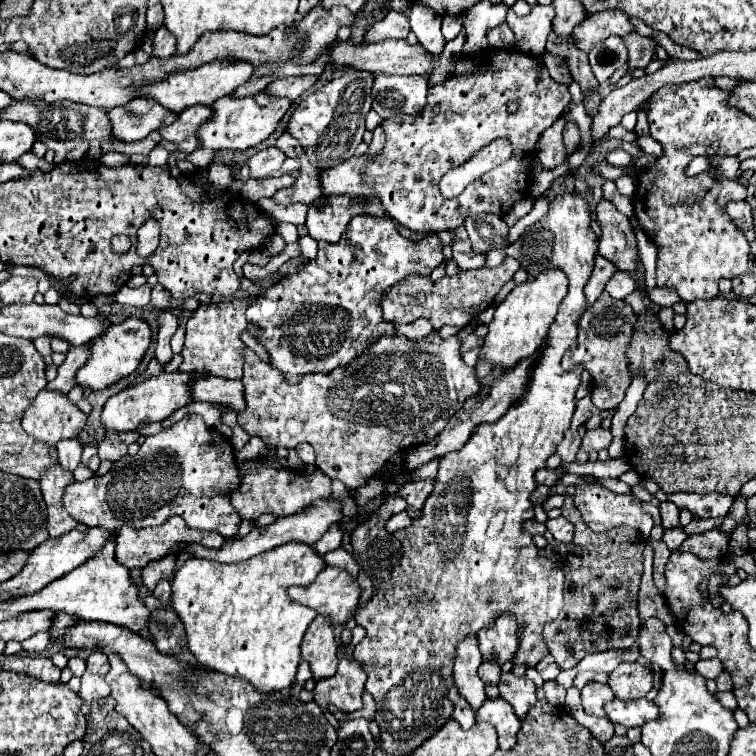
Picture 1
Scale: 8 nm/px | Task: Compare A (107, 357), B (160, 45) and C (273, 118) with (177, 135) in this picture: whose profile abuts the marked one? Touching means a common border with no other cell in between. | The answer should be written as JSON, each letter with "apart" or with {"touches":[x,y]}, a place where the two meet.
{"A":"apart","B":"apart","C":{"touches":[200,124]}}

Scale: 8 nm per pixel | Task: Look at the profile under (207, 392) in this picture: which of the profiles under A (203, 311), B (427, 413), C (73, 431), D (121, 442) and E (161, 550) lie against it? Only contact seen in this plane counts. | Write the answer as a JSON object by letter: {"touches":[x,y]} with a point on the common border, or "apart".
{"A":{"touches":[219,376]},"B":{"touches":[243,396]},"C":"apart","D":"apart","E":"apart"}

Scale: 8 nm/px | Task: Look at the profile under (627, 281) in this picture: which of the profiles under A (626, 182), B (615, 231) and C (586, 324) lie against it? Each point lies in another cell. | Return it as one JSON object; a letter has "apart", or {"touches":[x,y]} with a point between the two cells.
{"A":"apart","B":{"touches":[626,270]},"C":{"touches":[611,297]}}

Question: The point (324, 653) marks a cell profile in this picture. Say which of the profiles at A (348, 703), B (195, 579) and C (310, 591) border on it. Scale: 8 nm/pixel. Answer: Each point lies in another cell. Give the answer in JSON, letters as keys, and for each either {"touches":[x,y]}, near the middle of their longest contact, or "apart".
{"A":{"touches":[336,670]},"B":{"touches":[302,637]},"C":{"touches":[328,619]}}

